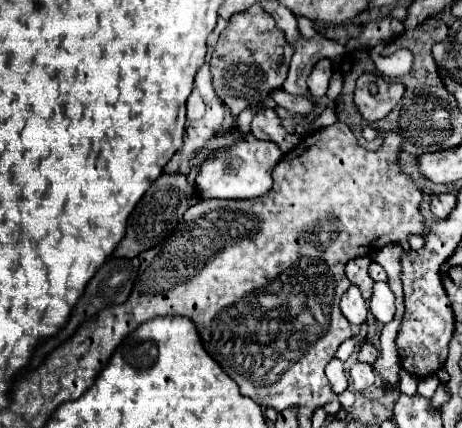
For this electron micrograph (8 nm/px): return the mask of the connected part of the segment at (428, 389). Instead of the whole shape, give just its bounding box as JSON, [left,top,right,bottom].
[417,375,439,399]

